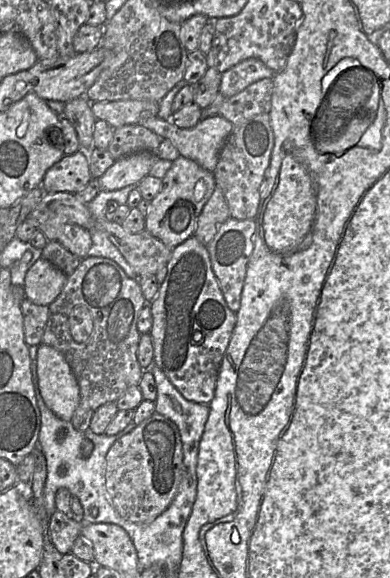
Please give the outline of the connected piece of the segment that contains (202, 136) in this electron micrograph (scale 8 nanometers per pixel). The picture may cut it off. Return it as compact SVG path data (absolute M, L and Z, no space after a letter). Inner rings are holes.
M220 115L203 118L190 129L182 129L171 120L151 117L142 126L156 133L162 140L169 140L180 156L191 159L203 169L214 172L220 150L232 133L234 125Z

